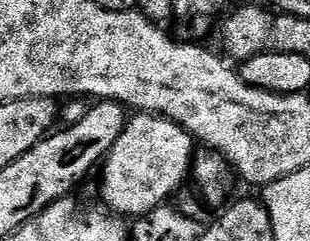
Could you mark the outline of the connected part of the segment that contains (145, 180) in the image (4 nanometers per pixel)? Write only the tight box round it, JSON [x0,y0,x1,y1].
[101,112,196,216]

